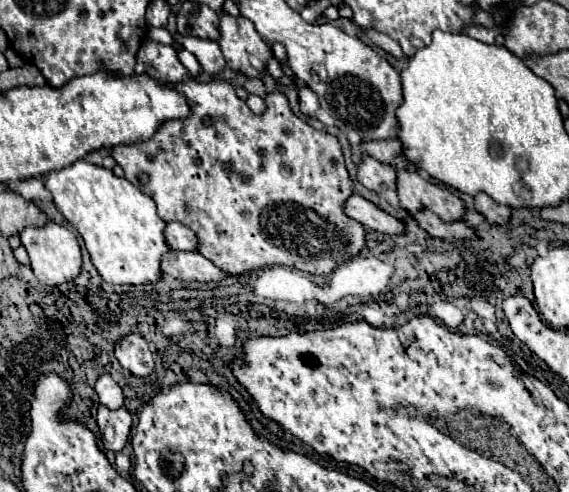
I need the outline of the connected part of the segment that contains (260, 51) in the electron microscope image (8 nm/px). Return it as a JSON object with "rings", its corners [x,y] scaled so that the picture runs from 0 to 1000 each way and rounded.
{"rings":[[[387,35],[387,100],[401,136],[432,157],[464,157],[467,128],[478,116],[475,91],[453,71],[443,43],[432,35]]]}

